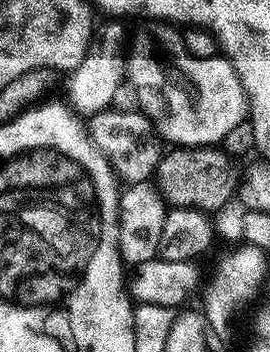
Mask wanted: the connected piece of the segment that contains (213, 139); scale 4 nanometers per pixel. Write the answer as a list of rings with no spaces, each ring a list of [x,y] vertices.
[[[165,25],[153,35],[153,43],[141,43],[127,61],[127,79],[137,86],[141,94],[140,110],[156,126],[160,138],[179,147],[212,147],[220,144],[235,129],[246,122],[251,111],[249,92],[246,91],[233,62],[222,57],[195,57],[187,53],[182,32],[176,26]]]

